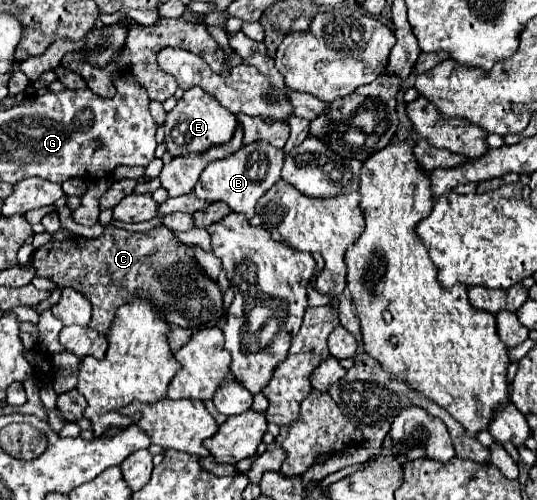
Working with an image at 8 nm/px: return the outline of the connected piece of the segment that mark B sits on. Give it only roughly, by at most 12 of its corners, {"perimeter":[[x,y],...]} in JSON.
{"perimeter":[[254,141],[210,163],[194,191],[252,219],[284,153]]}

